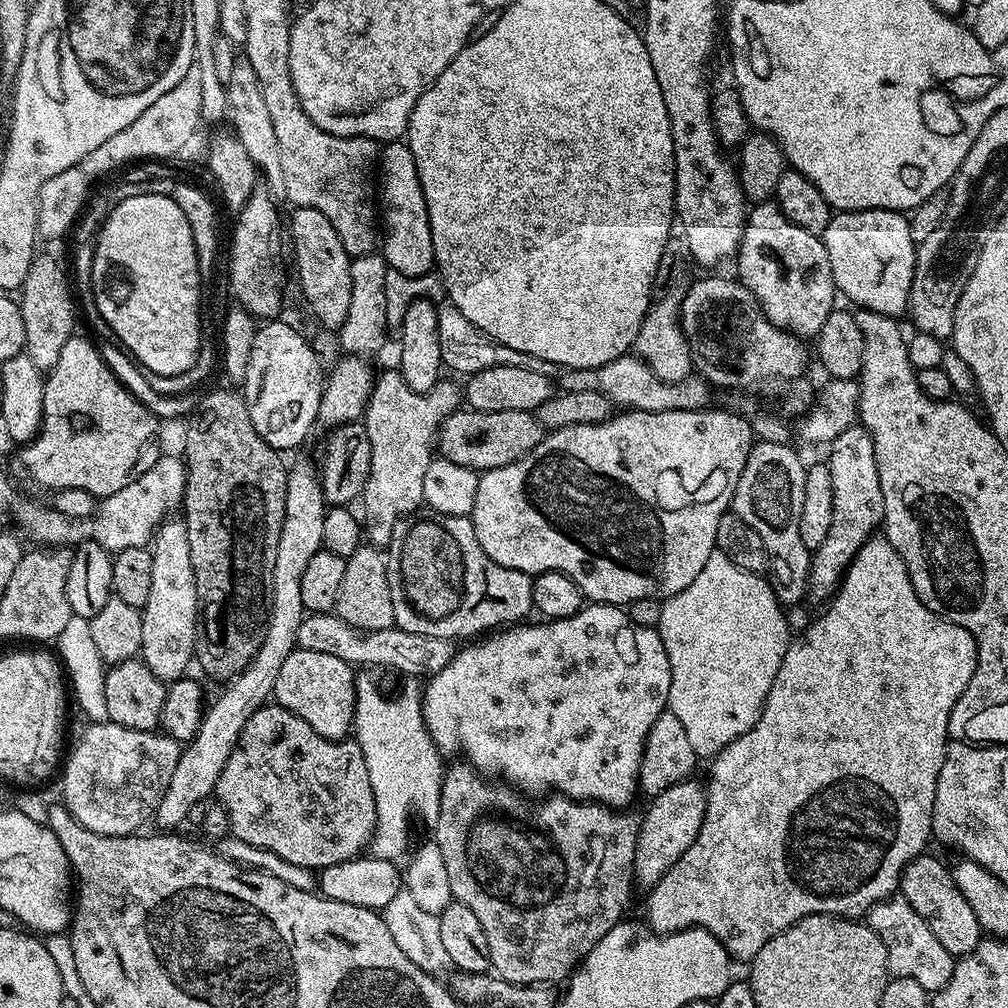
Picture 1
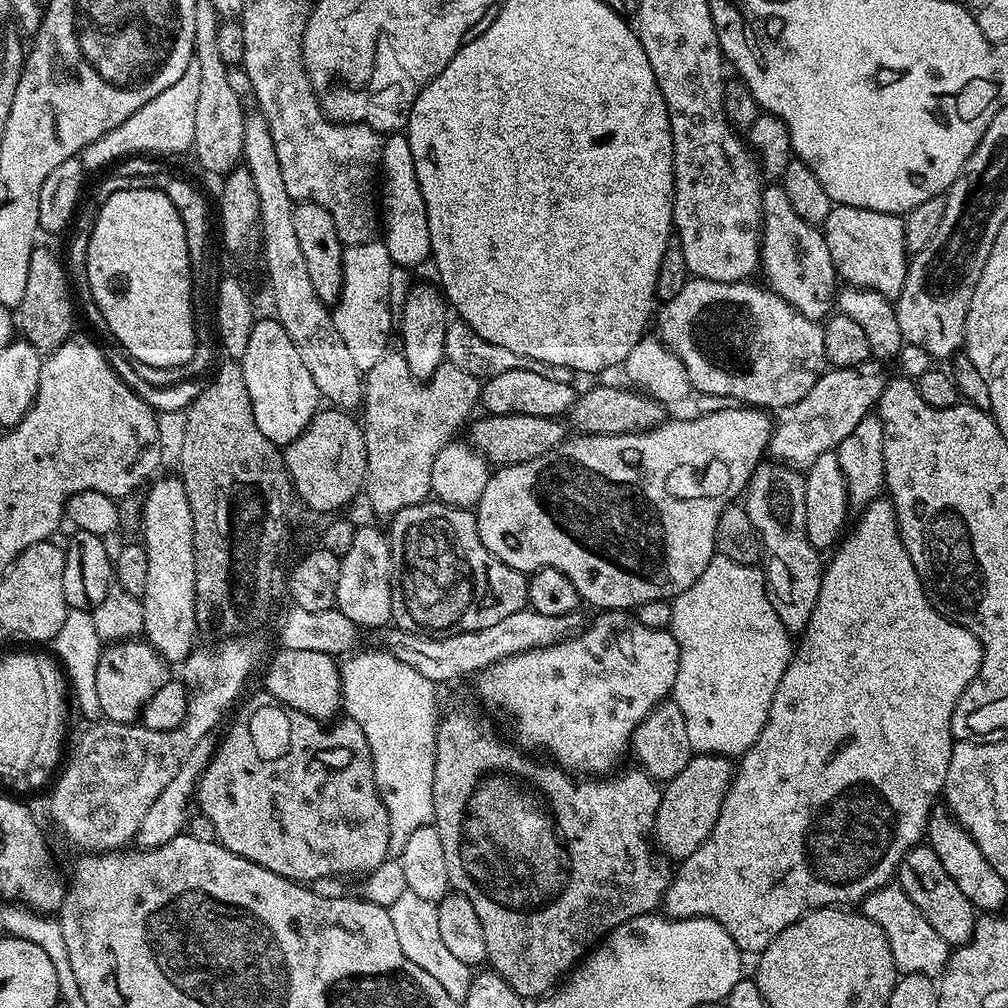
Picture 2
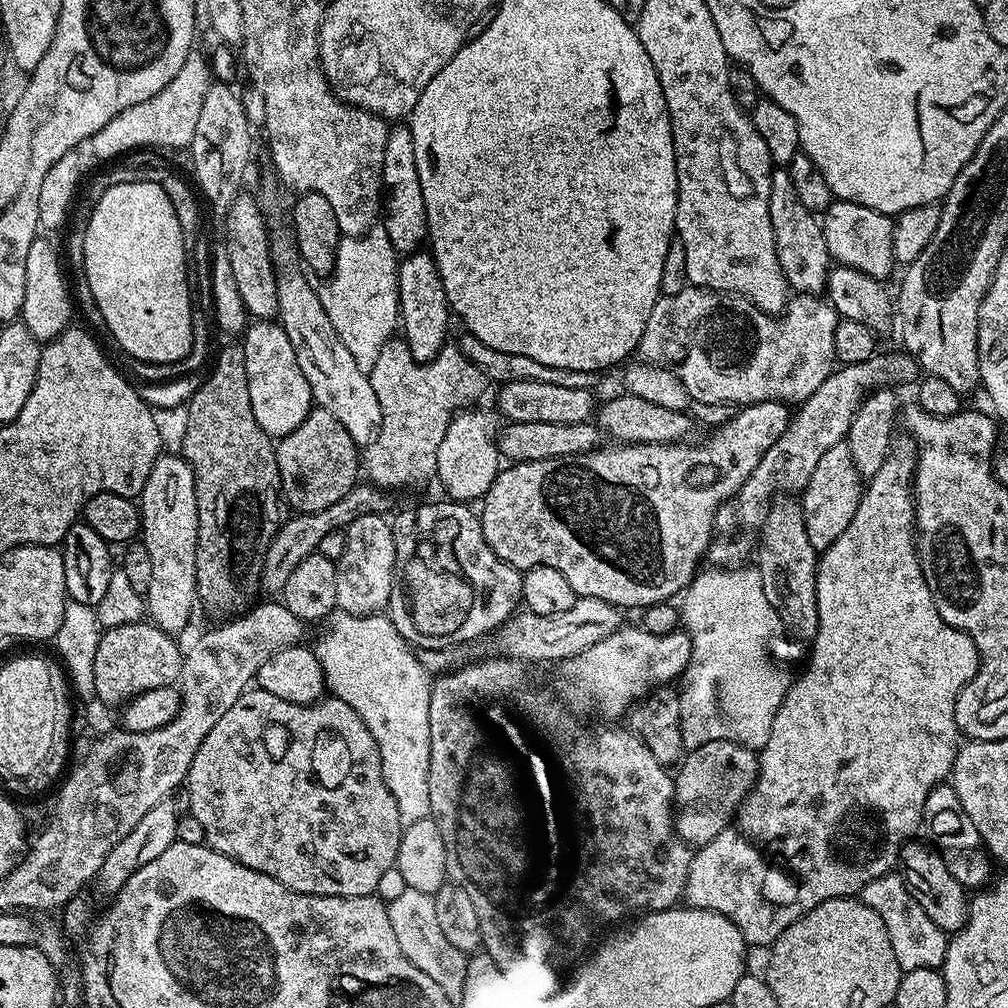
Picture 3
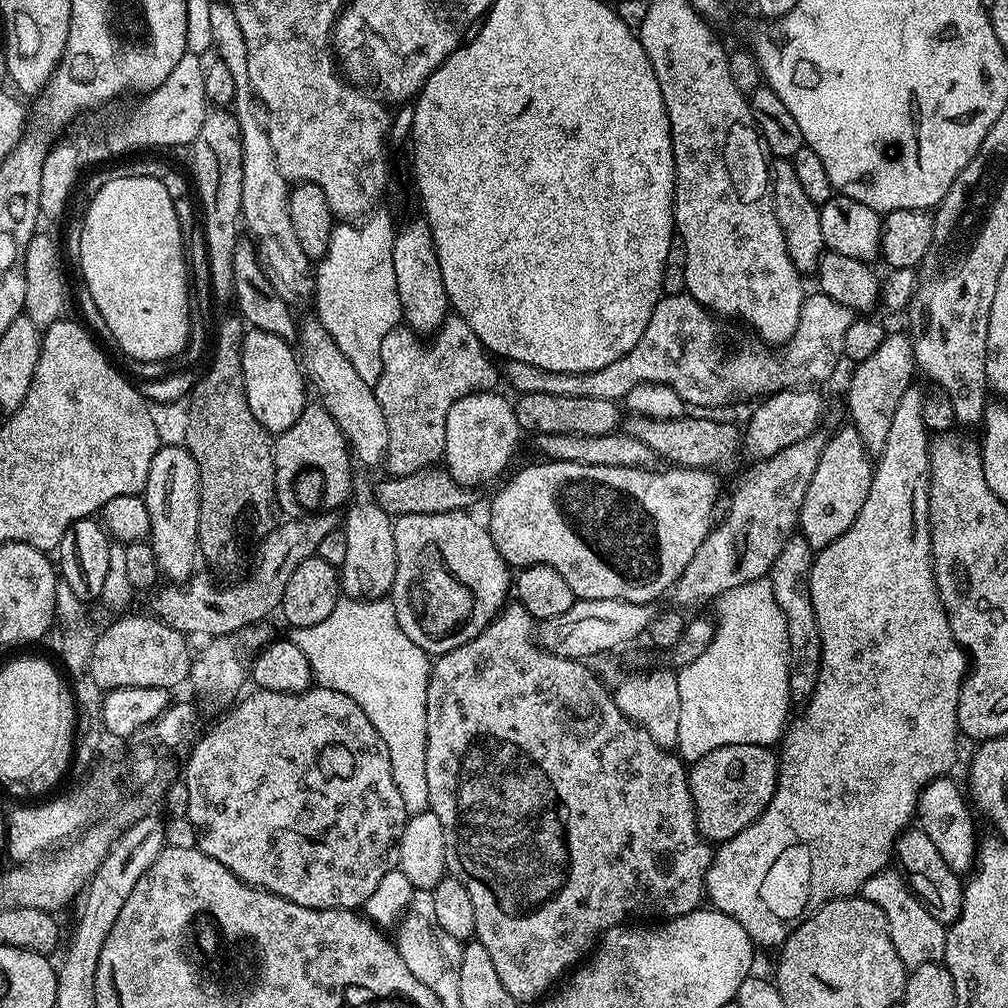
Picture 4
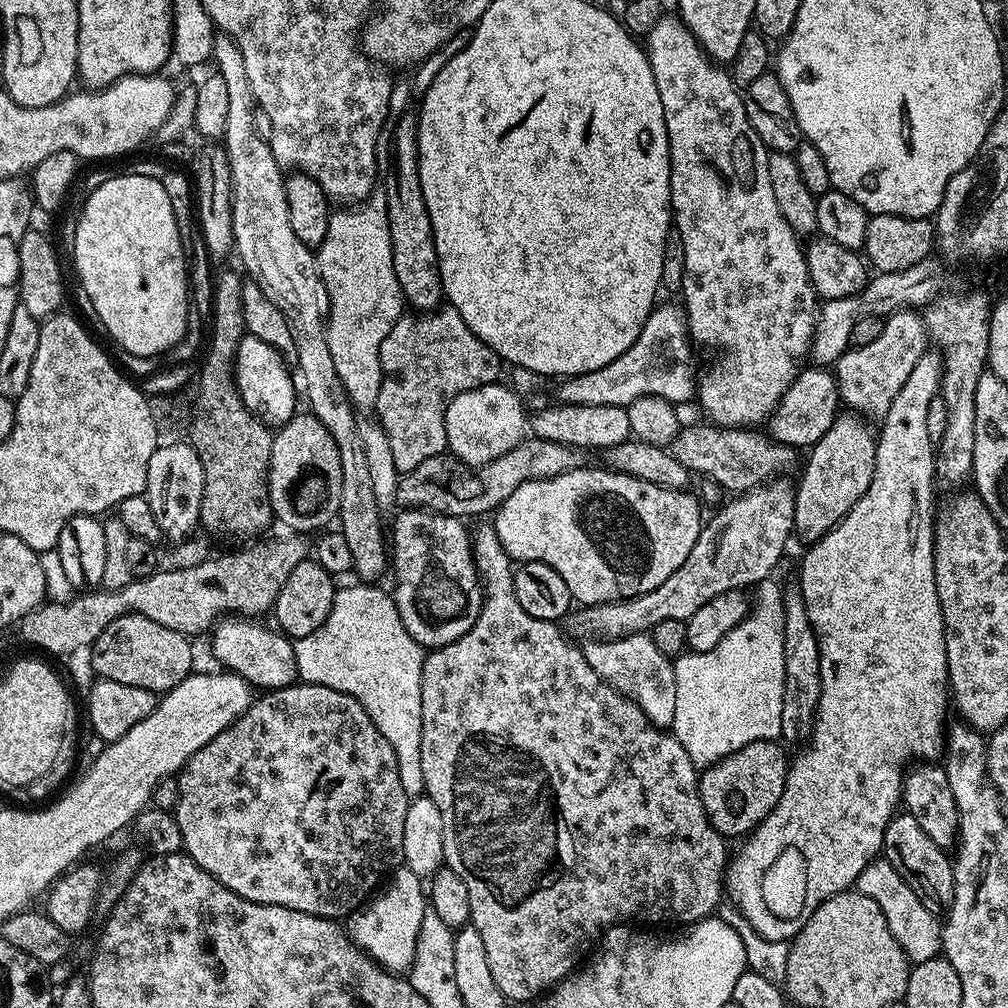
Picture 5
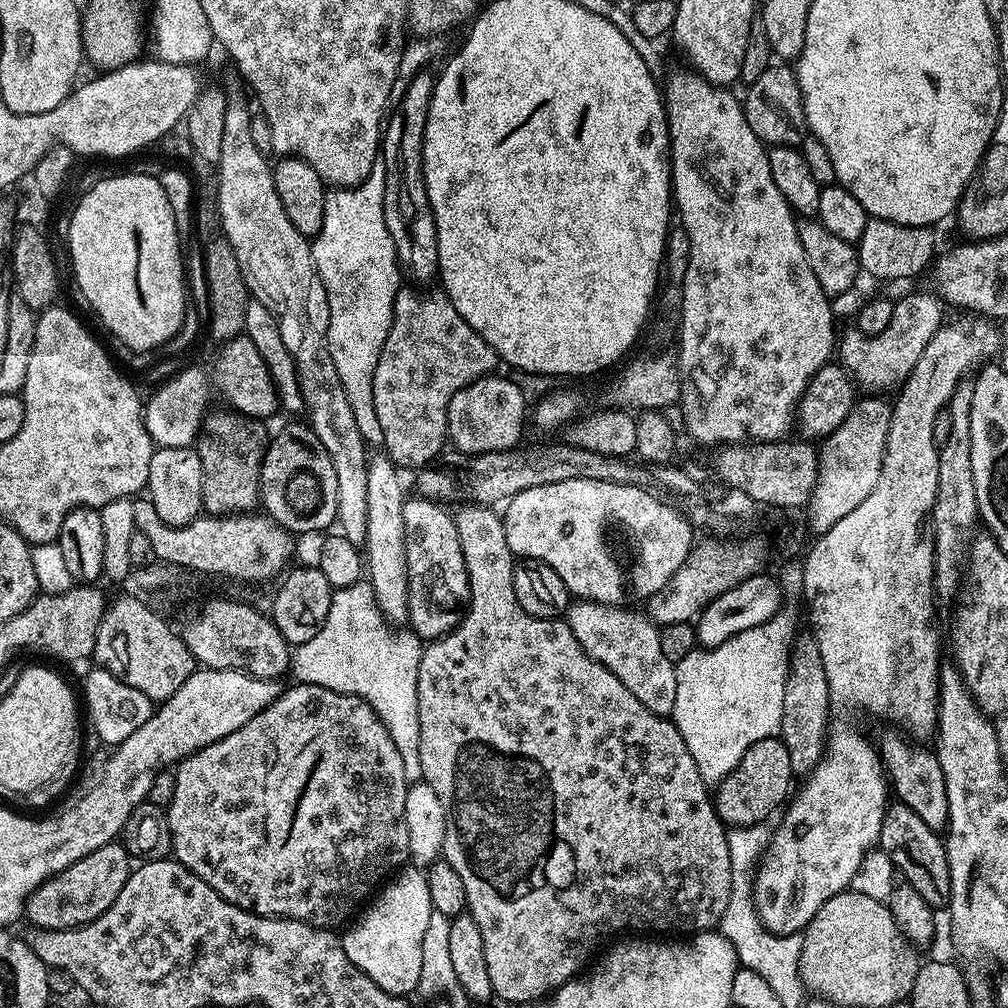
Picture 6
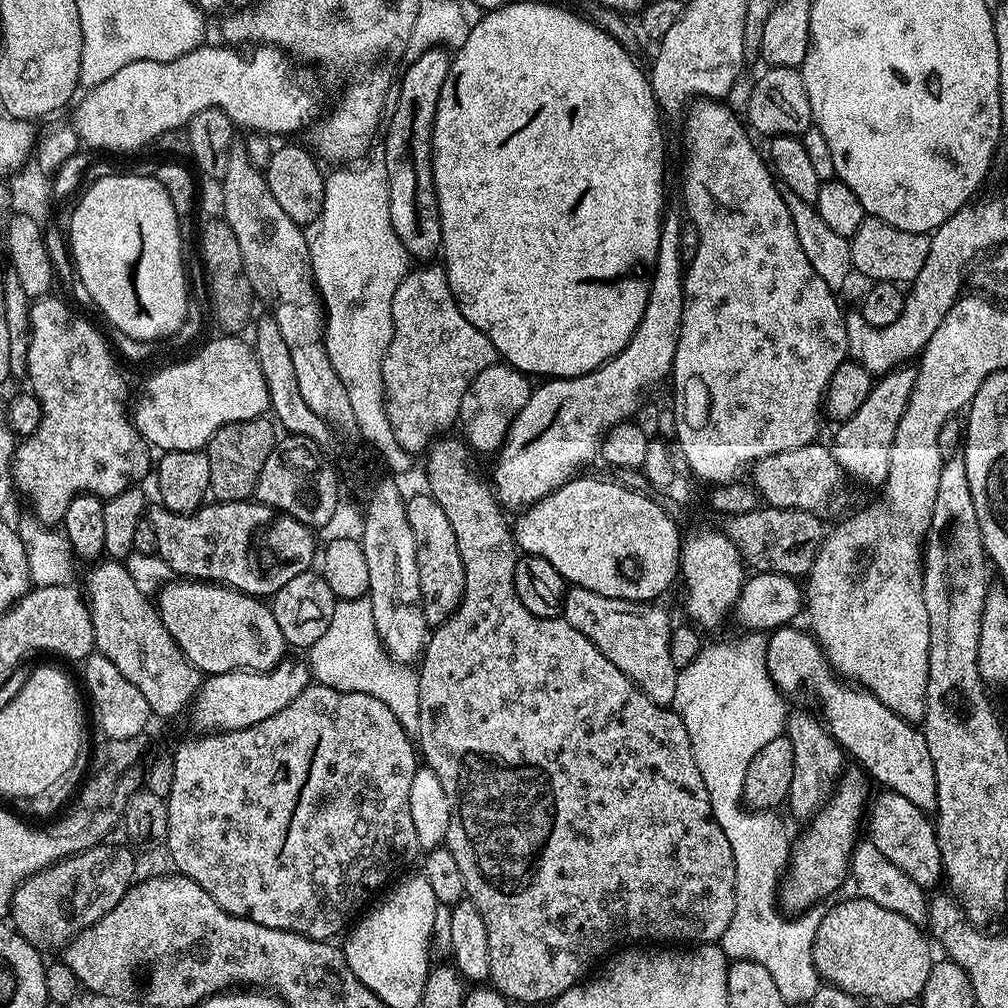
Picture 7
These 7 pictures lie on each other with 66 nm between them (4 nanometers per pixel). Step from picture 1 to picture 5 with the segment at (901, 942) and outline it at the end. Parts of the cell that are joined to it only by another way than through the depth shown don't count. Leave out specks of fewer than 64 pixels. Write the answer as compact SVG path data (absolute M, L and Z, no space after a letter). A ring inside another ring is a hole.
M886 858L871 860L858 874L854 885L855 891L866 894L866 898L874 898L886 914L886 924L890 926L890 932L912 964L921 964L937 959L942 952L942 924L936 916L927 908L925 897L906 879L897 865L892 864ZM905 880L905 881L904 881ZM908 884L909 885L908 885ZM912 888L913 889L912 889ZM925 904L925 905L924 905Z

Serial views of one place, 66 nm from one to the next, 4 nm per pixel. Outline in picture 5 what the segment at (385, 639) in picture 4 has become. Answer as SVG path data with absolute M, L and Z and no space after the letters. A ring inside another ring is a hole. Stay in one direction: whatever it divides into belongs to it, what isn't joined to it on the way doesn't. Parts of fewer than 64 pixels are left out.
M355 582L349 588L337 587L330 614L314 634L299 637L293 643L296 671L305 684L330 686L330 690L344 692L354 697L370 714L374 726L390 742L394 758L398 758L398 778L402 778L402 790L410 798L424 792L422 778L422 666L425 649L402 626L402 618L396 609L395 599L372 582Z

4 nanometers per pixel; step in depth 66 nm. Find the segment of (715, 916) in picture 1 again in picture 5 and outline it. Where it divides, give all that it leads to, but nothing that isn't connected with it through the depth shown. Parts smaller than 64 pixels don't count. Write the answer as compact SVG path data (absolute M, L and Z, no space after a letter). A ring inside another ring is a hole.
M936 350L924 352L922 358L918 358L918 363L914 366L914 371L910 373L910 378L906 378L906 386L902 386L902 390L898 390L893 405L882 418L881 424L884 425L878 428L874 478L870 482L866 494L862 494L862 498L858 498L858 502L850 510L850 514L846 514L846 518L842 518L842 522L838 526L834 526L834 530L827 532L821 540L815 541L809 547L812 549L805 554L804 561L800 564L798 587L804 599L810 622L814 626L816 635L820 637L822 694L818 702L816 720L812 723L811 736L801 747L805 748L796 757L795 755L791 757L781 800L774 806L772 812L751 831L747 839L743 841L745 844L737 852L735 849L726 869L726 892L729 897L732 895L731 903L740 909L740 913L750 922L753 930L762 934L762 938L767 940L791 941L792 937L800 933L802 926L806 926L810 914L814 914L814 910L818 910L818 906L822 906L822 902L826 902L832 896L837 896L840 892L849 891L855 885L858 874L862 874L862 870L866 870L868 863L881 855L888 821L896 815L902 804L906 769L913 762L935 761L936 755L939 752L941 755L946 748L950 685L948 683L946 638L944 637L944 615L936 593L936 571L934 570L936 545L934 543L934 515L932 516L932 488L934 489L936 478L936 453L934 444L929 437L929 427L926 426L926 416L941 395L940 382L943 379L943 356Z

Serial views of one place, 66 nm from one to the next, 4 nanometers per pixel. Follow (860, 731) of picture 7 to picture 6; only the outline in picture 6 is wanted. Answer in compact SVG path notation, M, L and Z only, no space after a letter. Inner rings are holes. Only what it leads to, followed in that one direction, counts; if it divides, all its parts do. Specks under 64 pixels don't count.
M899 731L884 732L878 739L878 751L880 759L884 762L884 771L890 781L890 788L893 793L898 795L899 803L910 806L910 810L914 810L918 814L918 818L922 818L922 822L926 822L926 826L930 826L930 830L934 830L940 834L947 829L948 815L950 814L950 806L946 806L946 778L942 778L942 766L938 766L938 758L935 751L931 747L923 748L923 743L913 742L907 735L901 734Z

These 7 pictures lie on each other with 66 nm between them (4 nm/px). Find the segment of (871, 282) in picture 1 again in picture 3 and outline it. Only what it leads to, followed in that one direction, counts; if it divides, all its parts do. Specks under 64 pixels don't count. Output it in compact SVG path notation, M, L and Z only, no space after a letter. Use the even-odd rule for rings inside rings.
M833 199L832 204L822 214L822 227L826 238L826 250L829 257L836 264L845 264L854 270L862 270L862 274L870 274L870 278L887 281L892 268L897 267L894 258L894 246L892 245L892 225L893 217L882 214L878 210L870 210L866 206L858 206L854 202Z

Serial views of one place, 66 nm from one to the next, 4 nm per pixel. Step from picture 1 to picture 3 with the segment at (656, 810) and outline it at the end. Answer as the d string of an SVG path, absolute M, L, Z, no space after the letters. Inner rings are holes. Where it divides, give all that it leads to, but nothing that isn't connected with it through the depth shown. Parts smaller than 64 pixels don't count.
M719 740L691 749L679 763L674 776L673 824L676 833L689 846L703 846L716 838L733 823L749 790L756 784L759 770L759 755L744 744Z

